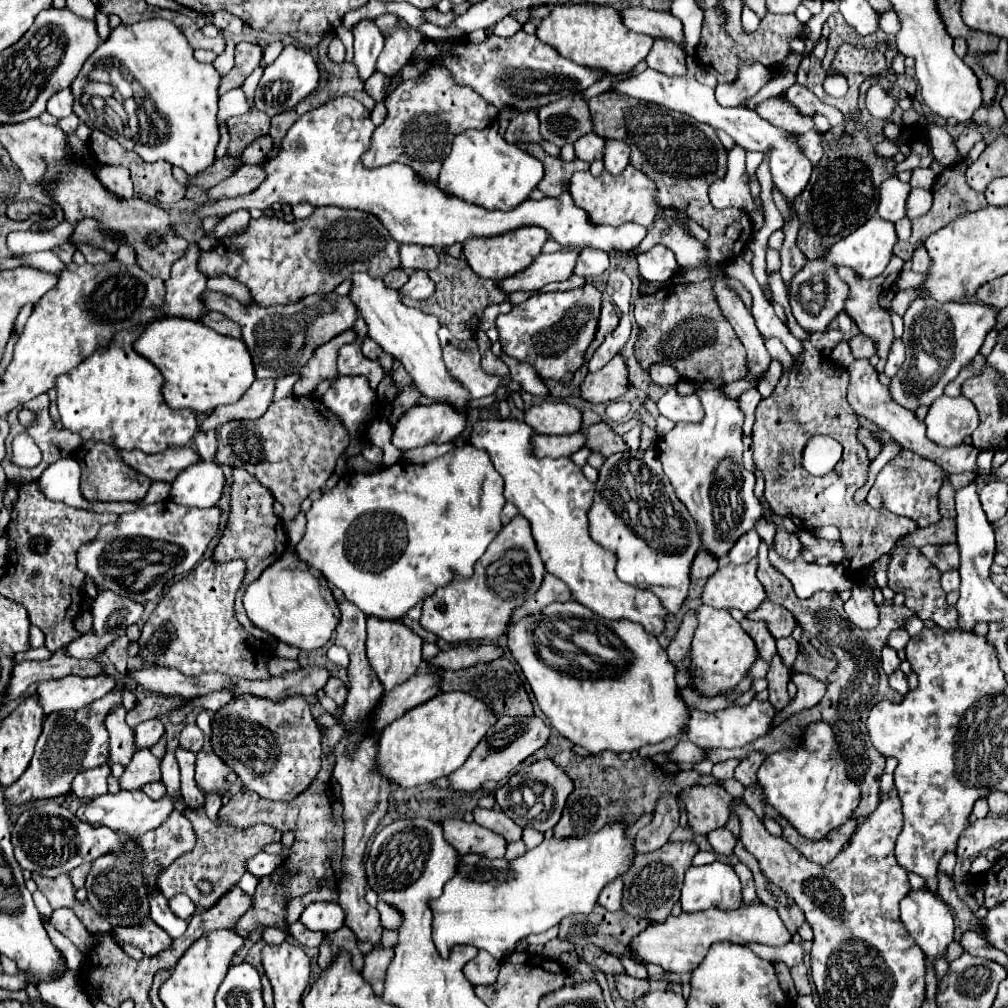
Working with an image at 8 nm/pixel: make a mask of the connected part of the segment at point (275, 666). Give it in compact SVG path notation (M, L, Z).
M273 656L271 660L267 660L267 670L271 676L277 676L277 674L285 674L285 672L291 672L299 668L299 664L295 660L285 660L285 658L279 658L279 656Z

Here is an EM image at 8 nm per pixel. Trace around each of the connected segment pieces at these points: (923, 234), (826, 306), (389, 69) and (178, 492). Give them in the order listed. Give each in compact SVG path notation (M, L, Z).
M959 162L959 164L955 164L955 166L945 168L945 170L939 174L939 178L937 178L937 182L935 182L935 186L933 186L933 206L931 206L931 210L929 210L925 216L917 218L917 220L911 220L911 224L913 224L911 240L897 242L895 248L893 248L893 254L895 254L895 256L899 256L901 260L911 260L911 256L913 256L915 246L917 246L919 240L925 240L925 238L931 236L933 232L945 228L949 222L953 222L955 218L963 216L965 212L975 212L975 210L981 210L981 208L987 206L985 196L983 196L981 192L975 192L973 188L969 188L969 184L967 184L967 180L965 180L965 170L967 170L967 166L963 166L963 164Z
M825 248L823 256L809 262L801 272L795 274L791 292L789 292L789 304L791 304L793 316L797 324L807 332L825 332L827 324L843 310L843 304L849 294L847 284L837 276L837 266L825 262L825 254L829 254L829 248Z
M395 14L377 16L375 24L379 26L379 30L383 32L383 38L385 38L385 48L377 60L376 71L393 78L413 58L415 48L425 40L425 36L415 28L401 30L399 16L395 16Z
M197 462L185 468L171 484L171 500L187 508L211 508L219 502L225 476L215 462Z

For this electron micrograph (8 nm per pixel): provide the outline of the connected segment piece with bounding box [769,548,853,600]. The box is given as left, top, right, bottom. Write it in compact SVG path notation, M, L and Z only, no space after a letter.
M773 548L769 550L769 560L783 576L787 576L791 580L793 590L795 590L797 598L801 598L801 600L813 596L819 590L843 592L853 586L851 576L839 564L829 564L829 566L809 564L801 556L789 561L781 558Z

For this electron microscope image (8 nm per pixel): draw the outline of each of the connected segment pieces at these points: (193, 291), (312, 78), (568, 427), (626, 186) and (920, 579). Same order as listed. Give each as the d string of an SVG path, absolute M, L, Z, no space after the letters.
M189 244L187 252L171 266L171 278L165 282L165 314L167 316L183 316L197 320L201 312L205 312L199 296L205 290L207 276L197 266L199 248L197 244Z
M289 44L283 48L279 58L271 66L265 66L265 72L259 80L253 102L257 110L267 112L267 116L273 118L275 114L295 108L295 104L301 102L305 96L309 96L317 88L317 84L319 84L319 70L313 56L305 48Z
M541 402L525 410L525 422L537 434L575 434L581 430L581 410L565 402Z
M629 166L621 176L611 176L609 172L603 172L599 178L595 178L591 176L591 172L575 172L569 182L569 194L575 200L575 206L583 208L593 224L621 226L625 222L635 222L649 228L657 210L655 184L633 166Z
M895 546L893 558L887 570L887 578L889 578L889 588L905 594L905 606L911 608L921 620L933 620L937 626L945 630L957 628L957 610L945 602L945 592L939 582L941 572L921 554L919 548Z

